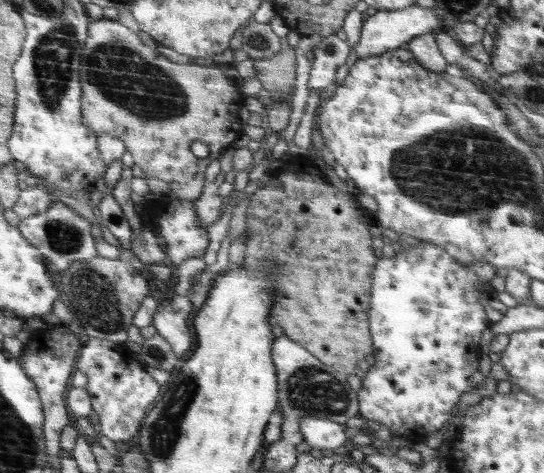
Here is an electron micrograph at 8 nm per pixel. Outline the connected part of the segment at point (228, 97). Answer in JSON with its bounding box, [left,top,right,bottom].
[79,17,244,201]

